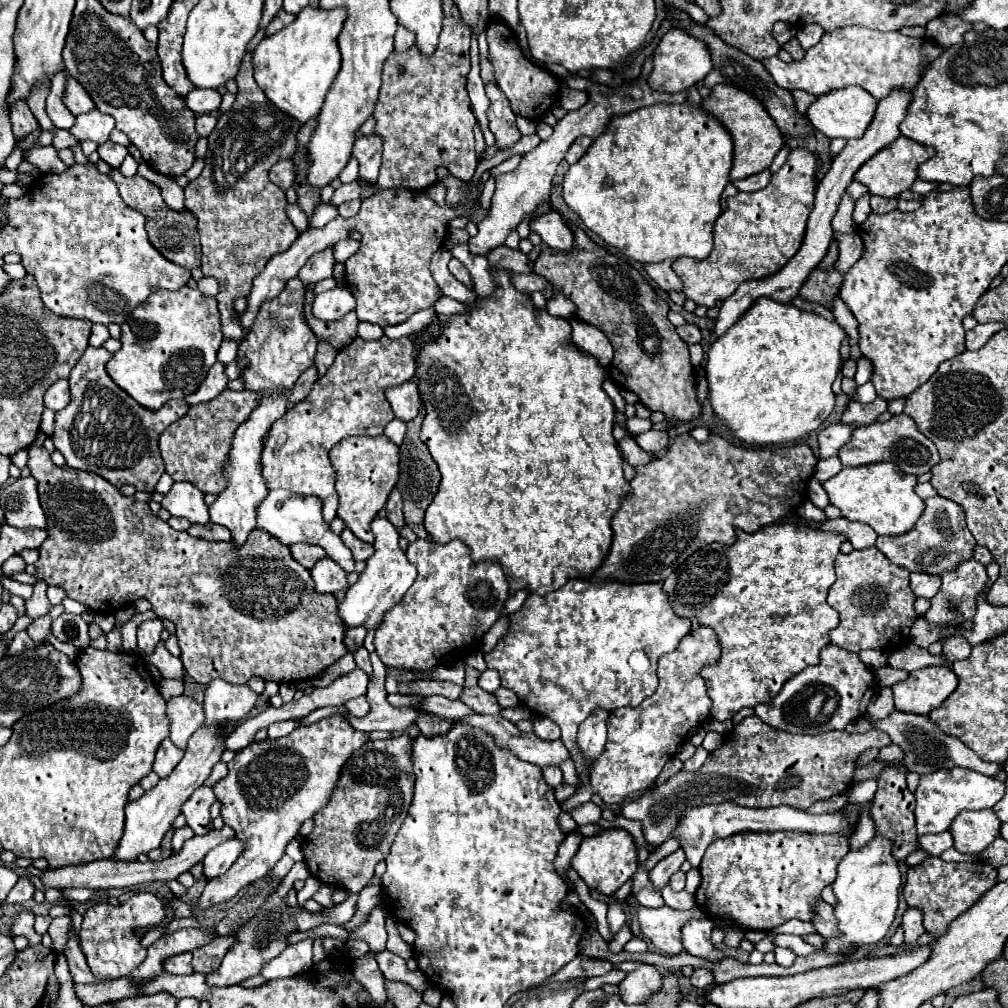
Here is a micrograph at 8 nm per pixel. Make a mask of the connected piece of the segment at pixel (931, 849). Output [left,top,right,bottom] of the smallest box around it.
[920,832,954,856]

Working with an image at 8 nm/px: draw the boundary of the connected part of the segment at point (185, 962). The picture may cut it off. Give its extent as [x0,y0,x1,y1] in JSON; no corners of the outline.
[166,954,192,974]

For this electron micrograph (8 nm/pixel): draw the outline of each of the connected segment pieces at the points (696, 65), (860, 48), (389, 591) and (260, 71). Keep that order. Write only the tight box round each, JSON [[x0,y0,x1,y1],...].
[[648,28,712,94],[764,26,942,100],[338,516,416,628],[252,6,346,124]]

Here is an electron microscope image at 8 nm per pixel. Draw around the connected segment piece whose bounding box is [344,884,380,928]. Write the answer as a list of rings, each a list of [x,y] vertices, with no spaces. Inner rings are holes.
[[[378,884],[364,886],[358,894],[358,910],[356,910],[354,918],[350,920],[350,924],[346,924],[344,928],[354,928],[356,924],[360,924],[368,916],[368,912],[378,904],[380,904],[380,886]]]

